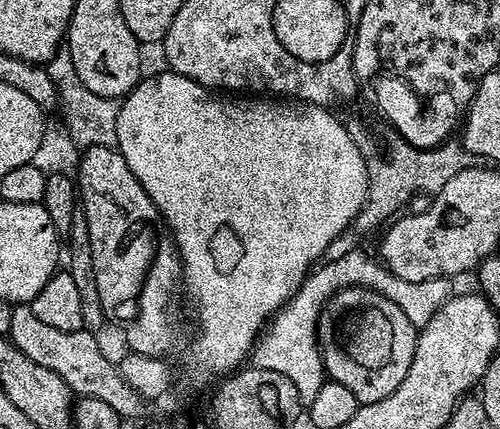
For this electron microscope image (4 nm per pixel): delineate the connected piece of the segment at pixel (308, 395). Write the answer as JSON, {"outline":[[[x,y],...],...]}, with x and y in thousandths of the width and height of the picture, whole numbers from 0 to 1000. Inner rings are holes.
{"outline":[[[696,583],[666,611],[650,608],[634,618],[608,650],[608,660],[584,683],[584,697],[538,748],[512,804],[504,809],[502,851],[572,876],[572,886],[580,886],[580,895],[596,904],[602,949],[614,951],[628,942],[636,904],[644,904],[652,888],[632,767],[644,718],[676,678],[702,667],[722,667],[756,681],[772,690],[772,699],[788,699],[788,709],[796,709],[796,718],[812,727],[812,746],[820,746],[820,755],[836,765],[860,755],[868,727],[876,727],[876,718],[884,718],[884,709],[894,704],[906,683],[908,669],[896,648],[862,648],[842,657],[804,653],[804,643],[788,643],[788,634],[780,634],[766,611],[746,594],[744,601],[720,583]]]}

